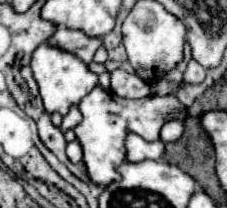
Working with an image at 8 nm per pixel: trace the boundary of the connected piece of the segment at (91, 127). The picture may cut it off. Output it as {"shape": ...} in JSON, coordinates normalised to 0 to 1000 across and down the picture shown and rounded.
{"shape":[[[436,409],[348,495],[348,534],[366,543],[366,582],[330,611],[330,639],[366,707],[366,774],[401,870],[454,899],[471,899],[489,870],[524,870],[515,803],[551,784],[551,659],[568,639],[604,639],[639,678],[692,678],[700,630],[744,553],[797,534],[797,572],[824,563],[824,524],[771,466],[665,457],[639,476],[542,476],[489,438],[445,428]]]}

